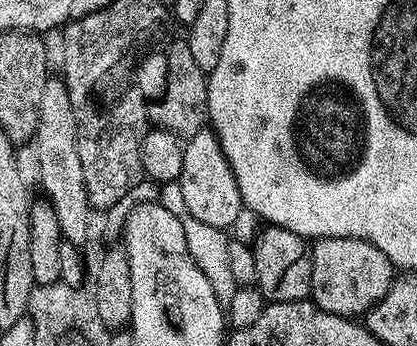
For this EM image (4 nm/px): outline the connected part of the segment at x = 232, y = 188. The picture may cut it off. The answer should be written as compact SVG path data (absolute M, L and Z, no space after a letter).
M210 128L199 130L192 138L186 139L183 151L185 160L181 164L178 184L181 197L185 199L186 217L201 220L201 224L210 224L212 228L226 231L227 226L238 220L239 213L244 213L245 207L218 136Z

